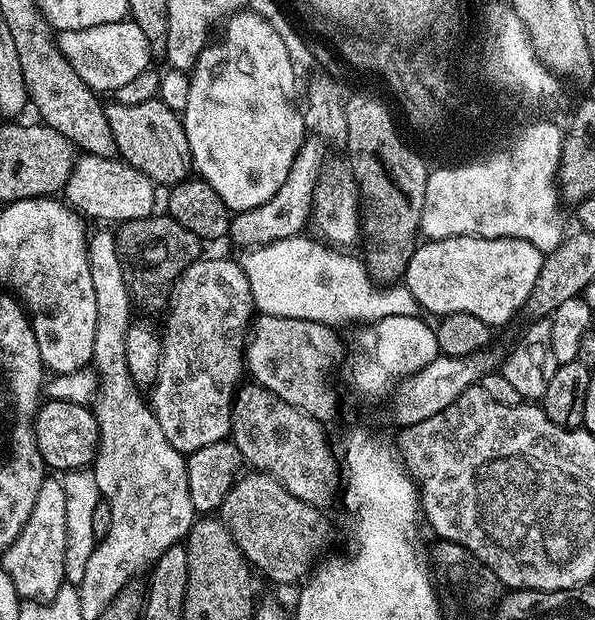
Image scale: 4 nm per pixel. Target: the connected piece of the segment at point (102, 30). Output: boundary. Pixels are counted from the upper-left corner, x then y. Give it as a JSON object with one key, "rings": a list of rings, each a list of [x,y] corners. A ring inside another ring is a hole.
{"rings":[[[128,17],[120,19],[118,23],[95,25],[82,31],[62,31],[57,35],[57,44],[63,57],[71,61],[71,69],[75,69],[75,73],[83,77],[87,86],[98,93],[115,93],[119,85],[132,81],[138,73],[150,70],[151,67],[147,36],[143,29],[139,29],[139,25]]]}

